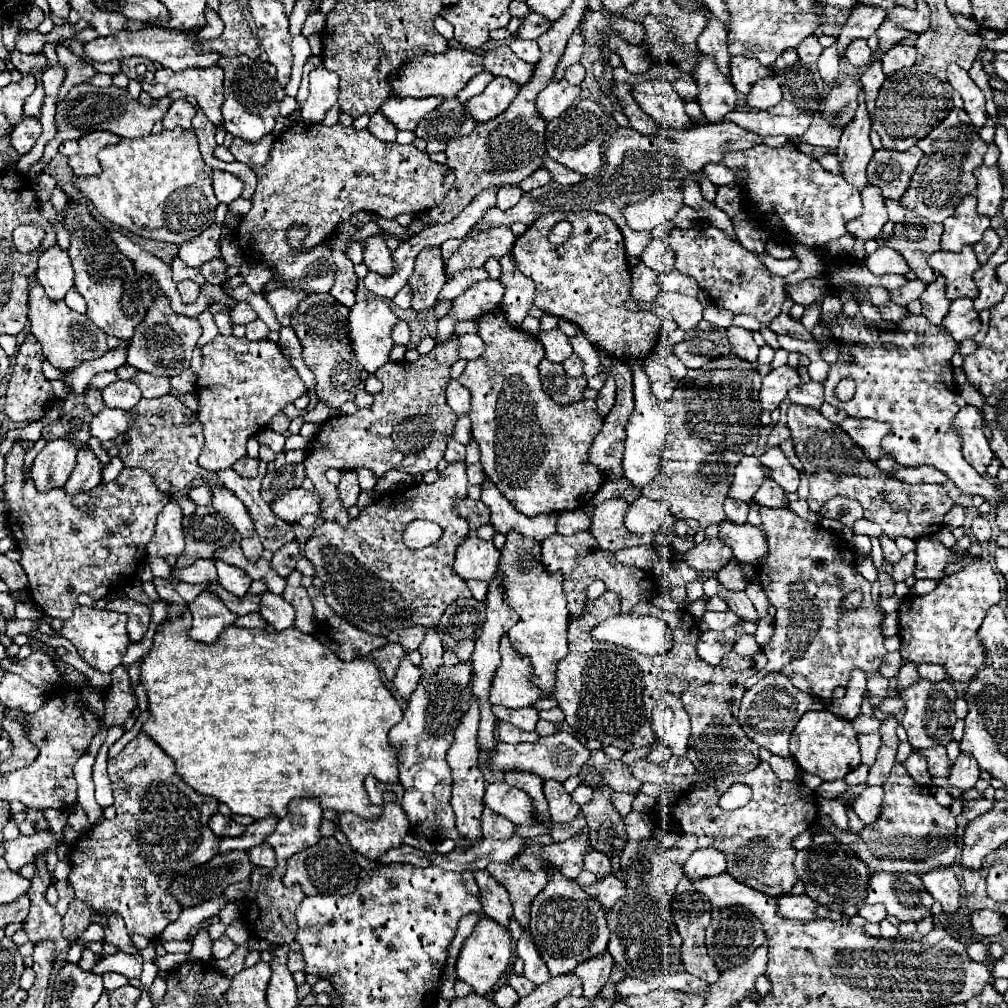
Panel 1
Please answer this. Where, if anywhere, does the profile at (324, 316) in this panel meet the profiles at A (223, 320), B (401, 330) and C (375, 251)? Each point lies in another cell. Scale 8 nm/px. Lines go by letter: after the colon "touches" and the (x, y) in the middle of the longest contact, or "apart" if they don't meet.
A: apart
B: apart
C: apart

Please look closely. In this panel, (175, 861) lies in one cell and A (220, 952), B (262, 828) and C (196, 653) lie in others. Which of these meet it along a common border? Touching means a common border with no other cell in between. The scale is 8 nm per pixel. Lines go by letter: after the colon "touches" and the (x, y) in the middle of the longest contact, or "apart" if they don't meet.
A: apart
B: touches (217, 845)
C: touches (175, 768)

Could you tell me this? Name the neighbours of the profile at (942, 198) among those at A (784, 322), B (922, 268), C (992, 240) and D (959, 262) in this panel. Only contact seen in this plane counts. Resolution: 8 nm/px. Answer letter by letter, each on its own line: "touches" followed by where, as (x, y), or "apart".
A: apart
B: touches (924, 216)
C: apart
D: apart

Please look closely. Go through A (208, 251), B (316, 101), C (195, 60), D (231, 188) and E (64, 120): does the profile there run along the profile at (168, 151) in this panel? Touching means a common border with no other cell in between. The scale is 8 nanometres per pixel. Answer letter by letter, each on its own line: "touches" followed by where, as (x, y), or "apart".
A: touches (196, 235)
B: apart
C: apart
D: touches (212, 187)
E: touches (135, 138)

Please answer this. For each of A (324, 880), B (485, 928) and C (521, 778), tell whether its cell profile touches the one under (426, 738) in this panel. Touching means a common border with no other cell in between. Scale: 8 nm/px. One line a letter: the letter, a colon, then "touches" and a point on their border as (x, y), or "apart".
A: apart
B: apart
C: apart

